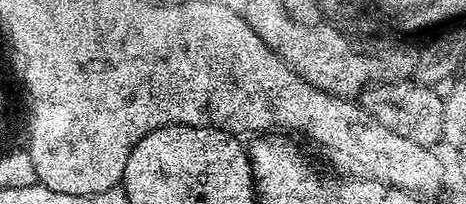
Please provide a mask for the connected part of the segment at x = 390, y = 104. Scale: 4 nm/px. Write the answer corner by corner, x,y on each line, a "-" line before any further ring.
419,79
386,80
373,83
364,89
362,103
364,108
382,126
394,130
394,134
402,134
402,138
410,138
410,142
418,142
418,146
435,149
443,141
442,114
444,113
443,95
436,93
435,87
429,86

